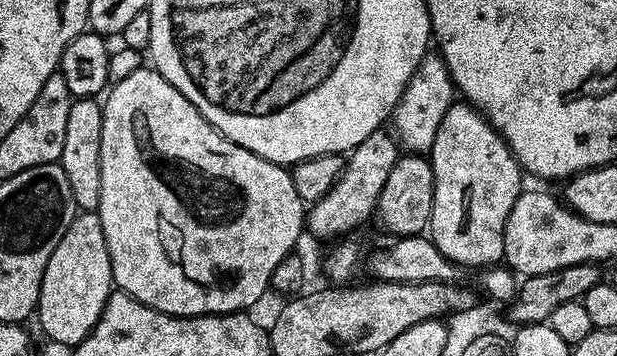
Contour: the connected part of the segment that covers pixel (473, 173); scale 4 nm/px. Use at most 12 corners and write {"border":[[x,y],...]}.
{"border":[[472,105],[435,131],[427,229],[458,267],[496,266],[523,191]]}

